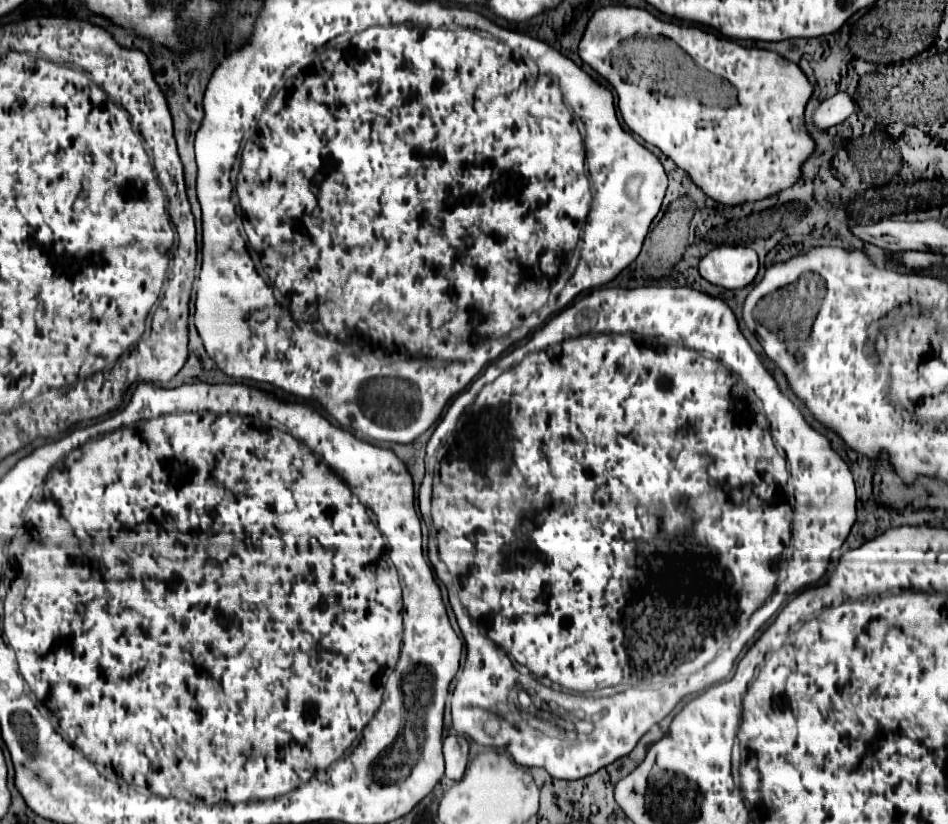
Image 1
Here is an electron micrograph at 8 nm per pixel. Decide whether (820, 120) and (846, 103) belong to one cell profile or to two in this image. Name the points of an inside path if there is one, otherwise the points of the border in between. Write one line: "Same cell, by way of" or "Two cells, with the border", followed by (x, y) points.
Same cell, by way of (833, 116)

